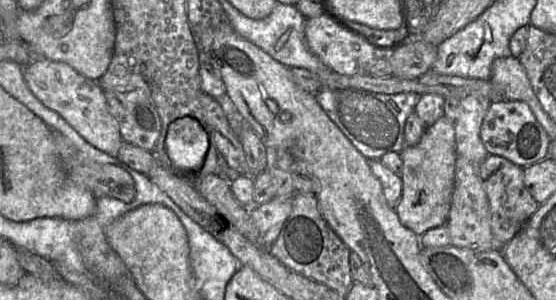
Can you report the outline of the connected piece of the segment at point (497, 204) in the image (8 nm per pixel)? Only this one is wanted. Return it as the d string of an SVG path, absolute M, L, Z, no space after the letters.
M489 154L480 165L479 176L488 199L492 235L504 248L523 228L540 204L534 200L524 185L523 168L503 157Z

